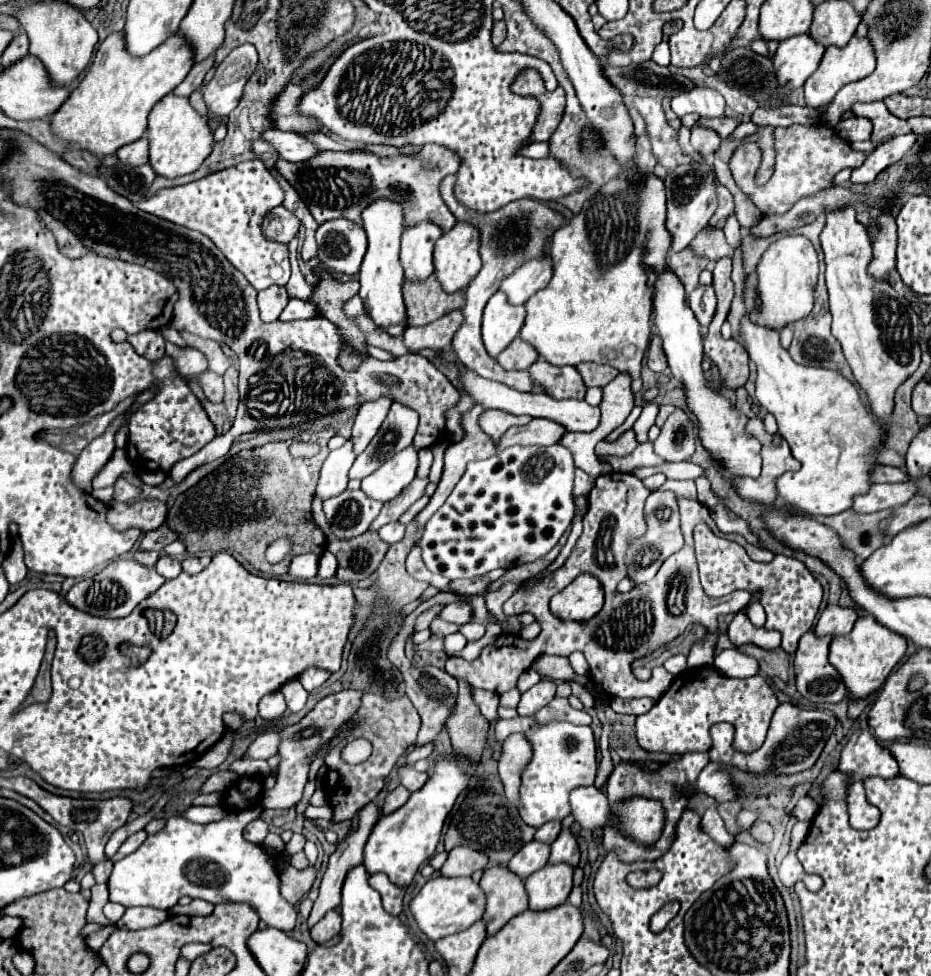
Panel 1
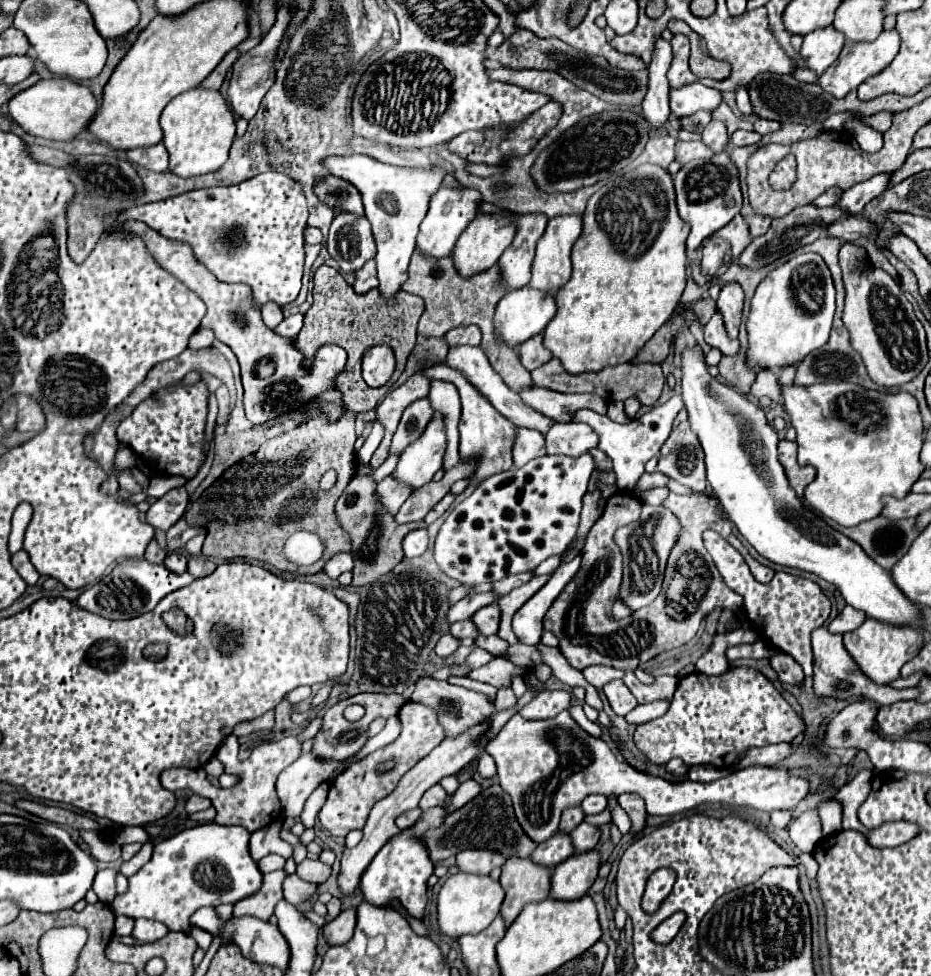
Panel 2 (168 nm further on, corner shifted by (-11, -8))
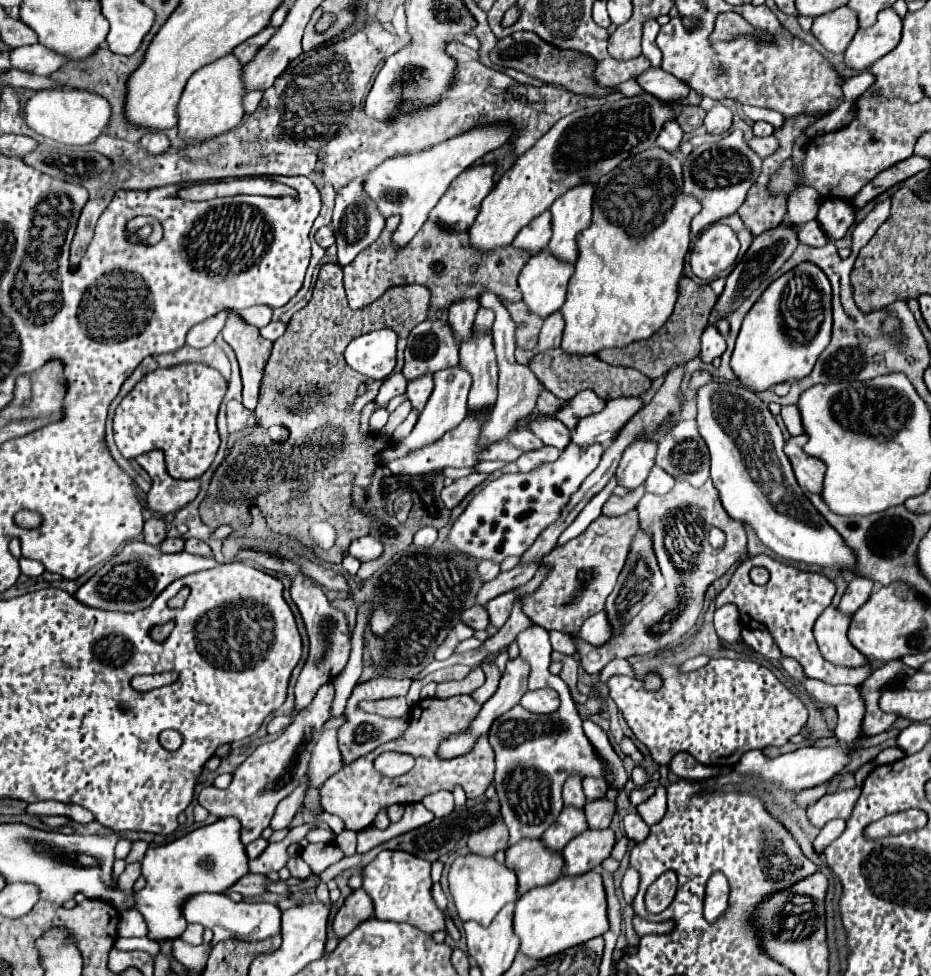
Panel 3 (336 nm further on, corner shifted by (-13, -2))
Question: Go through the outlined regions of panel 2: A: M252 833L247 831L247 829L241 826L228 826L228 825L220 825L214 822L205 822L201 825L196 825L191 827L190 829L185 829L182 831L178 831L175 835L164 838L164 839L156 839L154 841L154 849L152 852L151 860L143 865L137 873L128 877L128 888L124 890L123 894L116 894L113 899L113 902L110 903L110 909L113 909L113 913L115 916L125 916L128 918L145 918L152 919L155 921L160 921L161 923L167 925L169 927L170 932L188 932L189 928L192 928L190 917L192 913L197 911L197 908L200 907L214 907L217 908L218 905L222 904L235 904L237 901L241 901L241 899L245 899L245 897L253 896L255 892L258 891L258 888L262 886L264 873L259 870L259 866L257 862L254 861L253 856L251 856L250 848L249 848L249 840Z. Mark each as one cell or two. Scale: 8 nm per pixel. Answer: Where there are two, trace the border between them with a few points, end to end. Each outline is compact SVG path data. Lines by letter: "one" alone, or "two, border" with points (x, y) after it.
A: one

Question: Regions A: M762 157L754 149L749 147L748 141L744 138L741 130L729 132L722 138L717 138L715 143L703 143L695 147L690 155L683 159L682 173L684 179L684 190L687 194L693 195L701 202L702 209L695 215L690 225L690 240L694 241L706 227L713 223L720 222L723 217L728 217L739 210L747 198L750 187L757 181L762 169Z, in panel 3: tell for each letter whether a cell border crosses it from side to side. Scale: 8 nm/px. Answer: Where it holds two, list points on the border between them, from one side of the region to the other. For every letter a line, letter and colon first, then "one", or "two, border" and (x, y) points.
A: one

